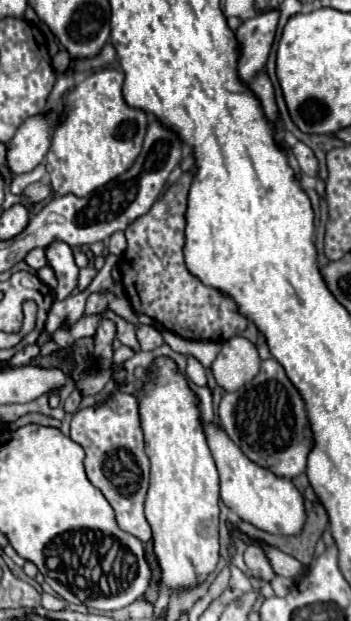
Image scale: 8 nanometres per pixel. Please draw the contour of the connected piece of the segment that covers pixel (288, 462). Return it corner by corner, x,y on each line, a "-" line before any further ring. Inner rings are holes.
274,358
264,360
260,364
260,372
252,382
244,384
242,388
238,388
234,392
224,392
224,396
220,400
218,416
220,416
220,424
226,430
226,434
230,436
230,440
234,444
238,444
238,448
256,464
272,470
274,474
278,474
282,478
294,478
306,470
306,456
312,446
312,432
310,432
310,426
306,420
304,402
302,402
298,390
292,386
292,382
286,378
284,368

